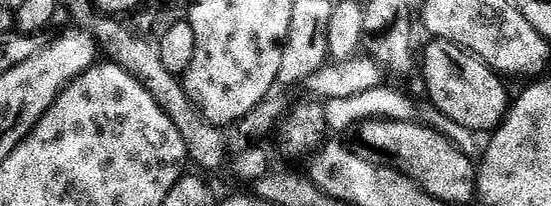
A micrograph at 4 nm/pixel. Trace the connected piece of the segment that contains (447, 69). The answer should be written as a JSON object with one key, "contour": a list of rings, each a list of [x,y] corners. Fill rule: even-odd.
{"contour":[[[431,42],[427,48],[427,57],[423,60],[423,84],[427,87],[427,96],[432,106],[459,128],[494,133],[509,111],[509,96],[507,100],[507,88],[502,82],[500,73],[494,68],[458,46]]]}

